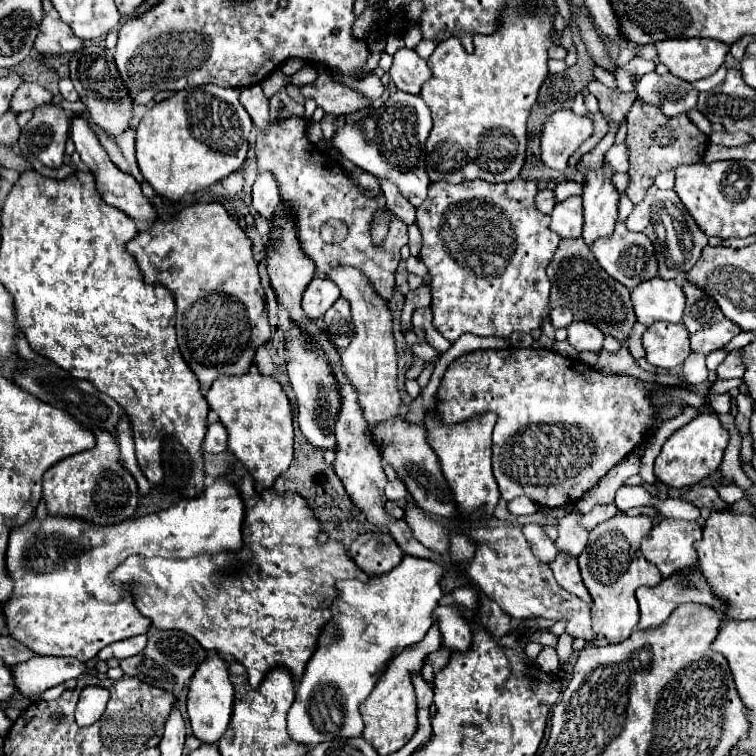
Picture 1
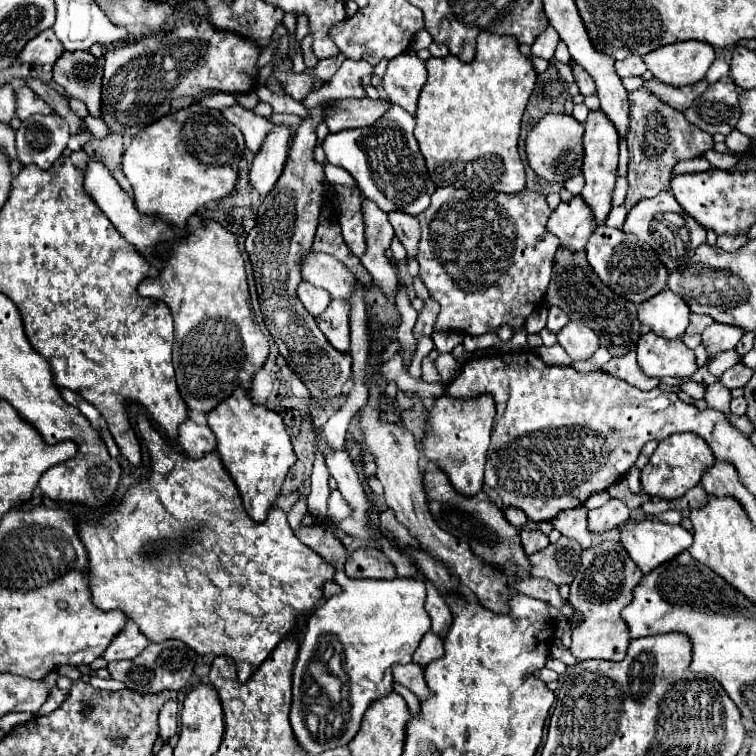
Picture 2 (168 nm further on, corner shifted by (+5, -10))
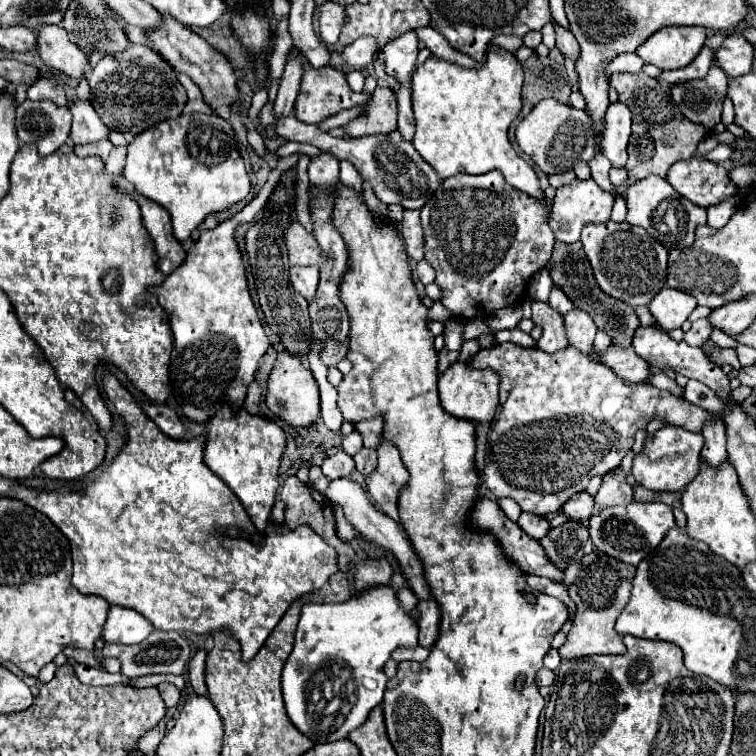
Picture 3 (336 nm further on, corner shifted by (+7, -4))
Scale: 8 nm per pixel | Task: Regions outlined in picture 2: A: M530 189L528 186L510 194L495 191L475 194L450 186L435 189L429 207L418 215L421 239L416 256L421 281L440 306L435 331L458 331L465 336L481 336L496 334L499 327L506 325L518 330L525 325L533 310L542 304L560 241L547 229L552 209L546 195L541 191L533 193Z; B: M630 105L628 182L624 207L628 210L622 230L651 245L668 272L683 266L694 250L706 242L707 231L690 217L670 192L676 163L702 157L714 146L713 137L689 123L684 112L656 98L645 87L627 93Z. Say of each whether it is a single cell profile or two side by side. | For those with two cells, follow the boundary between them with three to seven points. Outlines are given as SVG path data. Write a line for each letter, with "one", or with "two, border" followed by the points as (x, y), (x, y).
A: one
B: two, border (669, 190), (666, 189), (653, 196), (641, 198), (628, 210)

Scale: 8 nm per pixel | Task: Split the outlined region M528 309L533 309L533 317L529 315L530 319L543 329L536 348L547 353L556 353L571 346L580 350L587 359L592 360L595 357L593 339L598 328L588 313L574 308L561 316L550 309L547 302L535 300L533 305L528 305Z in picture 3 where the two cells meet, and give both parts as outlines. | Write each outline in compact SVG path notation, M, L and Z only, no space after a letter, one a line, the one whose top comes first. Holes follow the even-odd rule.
M534 300L533 305L528 305L528 309L533 309L533 317L529 315L530 319L543 329L543 334L536 342L536 348L547 353L556 353L569 346L563 316L550 309L547 302Z
M574 308L563 316L563 322L569 346L592 360L595 357L593 339L598 328L591 316Z

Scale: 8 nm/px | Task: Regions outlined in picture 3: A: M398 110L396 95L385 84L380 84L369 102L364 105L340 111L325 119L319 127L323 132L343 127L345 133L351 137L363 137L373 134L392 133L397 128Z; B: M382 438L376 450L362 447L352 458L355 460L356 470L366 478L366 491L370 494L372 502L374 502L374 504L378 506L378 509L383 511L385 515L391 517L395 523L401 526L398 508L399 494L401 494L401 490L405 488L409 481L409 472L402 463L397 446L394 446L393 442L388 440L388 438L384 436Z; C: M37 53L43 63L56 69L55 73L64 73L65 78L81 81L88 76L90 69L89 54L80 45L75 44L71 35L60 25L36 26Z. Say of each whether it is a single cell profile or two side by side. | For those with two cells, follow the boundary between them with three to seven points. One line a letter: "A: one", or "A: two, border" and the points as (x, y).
A: two, border (364, 105), (351, 120), (342, 126)
B: two, border (376, 450), (377, 466), (365, 477)
C: one

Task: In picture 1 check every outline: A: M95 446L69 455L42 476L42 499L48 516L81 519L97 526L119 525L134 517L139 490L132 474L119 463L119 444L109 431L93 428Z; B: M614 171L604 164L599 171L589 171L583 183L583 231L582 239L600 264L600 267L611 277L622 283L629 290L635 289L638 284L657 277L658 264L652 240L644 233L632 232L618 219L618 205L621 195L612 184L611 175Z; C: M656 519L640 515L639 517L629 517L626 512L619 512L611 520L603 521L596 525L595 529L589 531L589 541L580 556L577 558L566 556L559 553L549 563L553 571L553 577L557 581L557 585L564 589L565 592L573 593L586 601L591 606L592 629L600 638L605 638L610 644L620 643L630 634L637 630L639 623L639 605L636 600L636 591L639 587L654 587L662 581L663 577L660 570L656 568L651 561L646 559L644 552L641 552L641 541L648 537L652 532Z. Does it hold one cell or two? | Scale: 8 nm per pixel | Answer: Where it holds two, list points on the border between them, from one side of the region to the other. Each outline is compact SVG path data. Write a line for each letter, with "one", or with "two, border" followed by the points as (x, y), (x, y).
A: one
B: two, border (619, 220), (615, 223), (608, 236), (598, 238), (591, 247)
C: two, border (577, 558), (580, 576), (592, 599), (592, 605)

